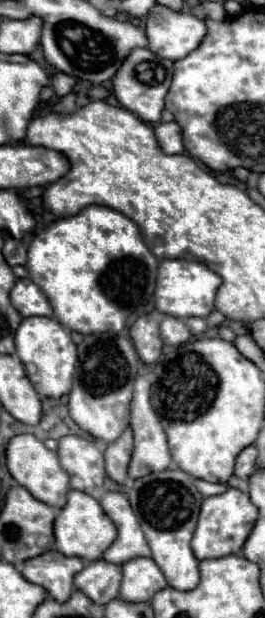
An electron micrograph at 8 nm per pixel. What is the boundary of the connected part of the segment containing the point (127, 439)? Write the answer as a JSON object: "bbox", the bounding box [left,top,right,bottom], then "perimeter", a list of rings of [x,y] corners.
{"bbox":[105,427,133,485],"perimeter":[[[127,427],[119,437],[119,441],[107,445],[105,449],[105,471],[111,481],[119,485],[125,485],[129,481],[127,469],[129,469],[131,453],[133,453],[133,435],[131,429]]]}

